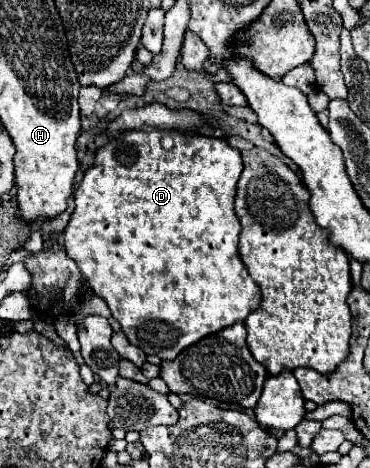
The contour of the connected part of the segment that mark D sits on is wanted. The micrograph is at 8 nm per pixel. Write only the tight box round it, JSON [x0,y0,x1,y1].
[63,130,261,360]

